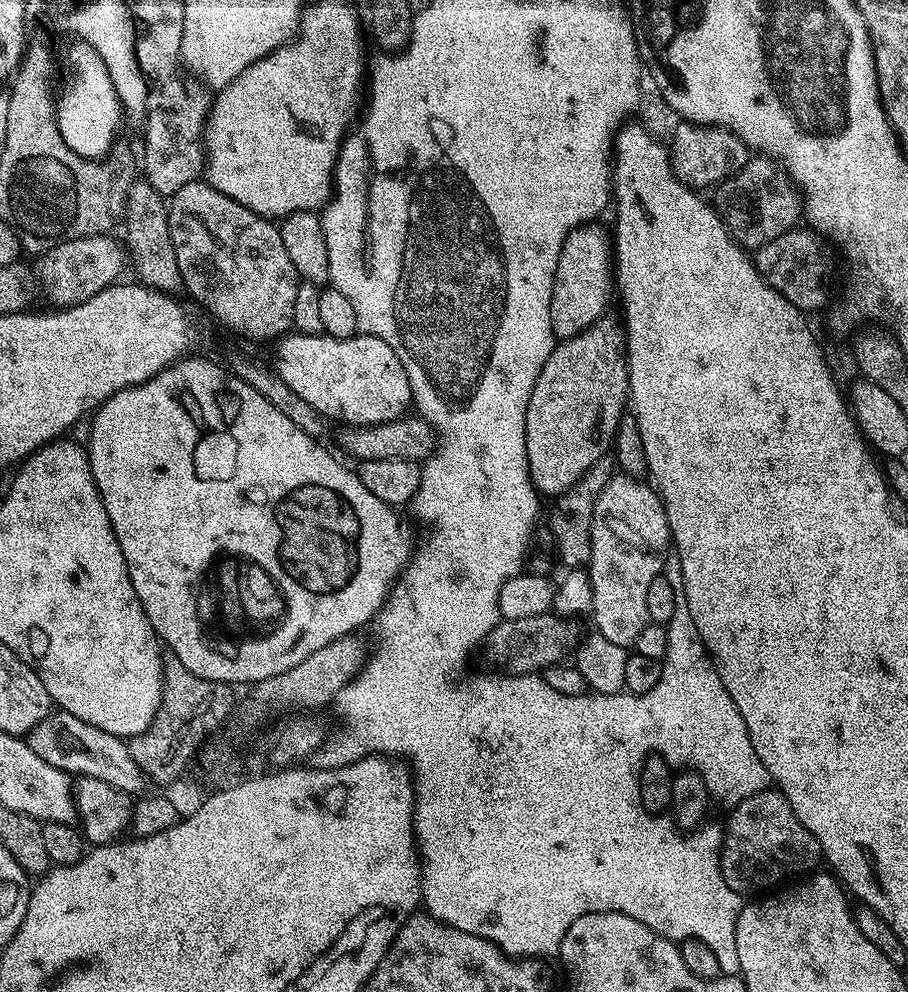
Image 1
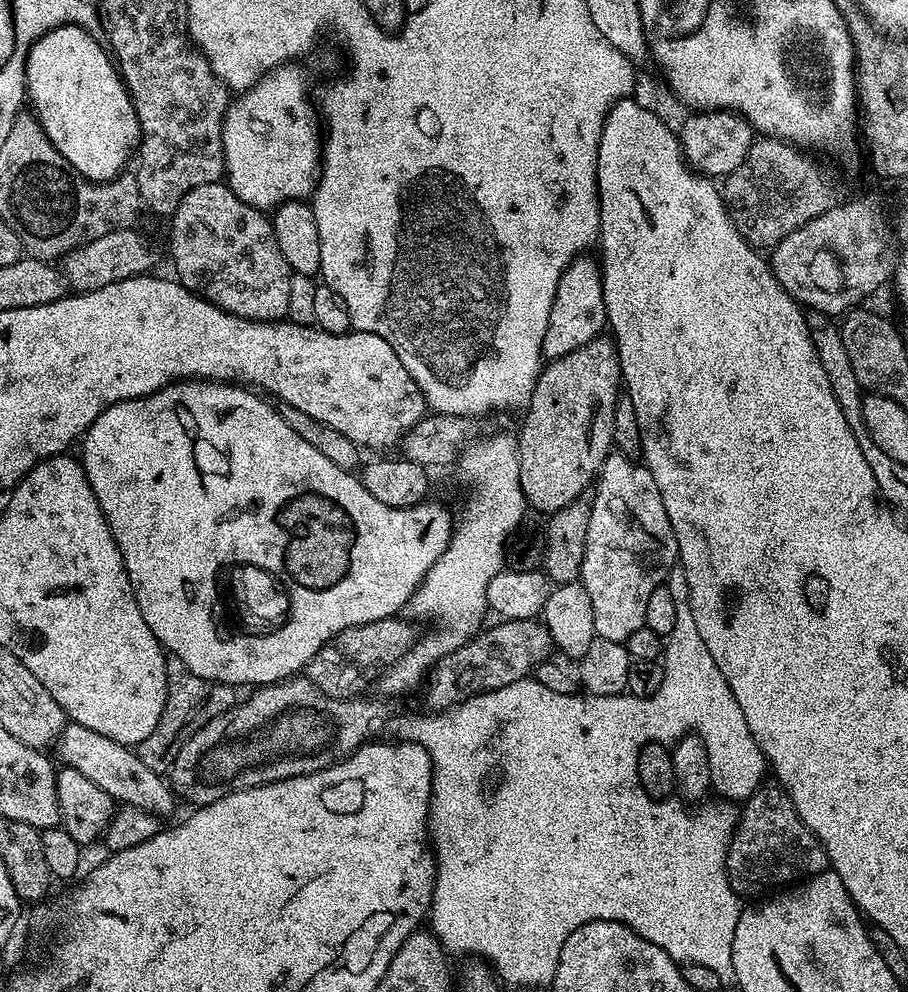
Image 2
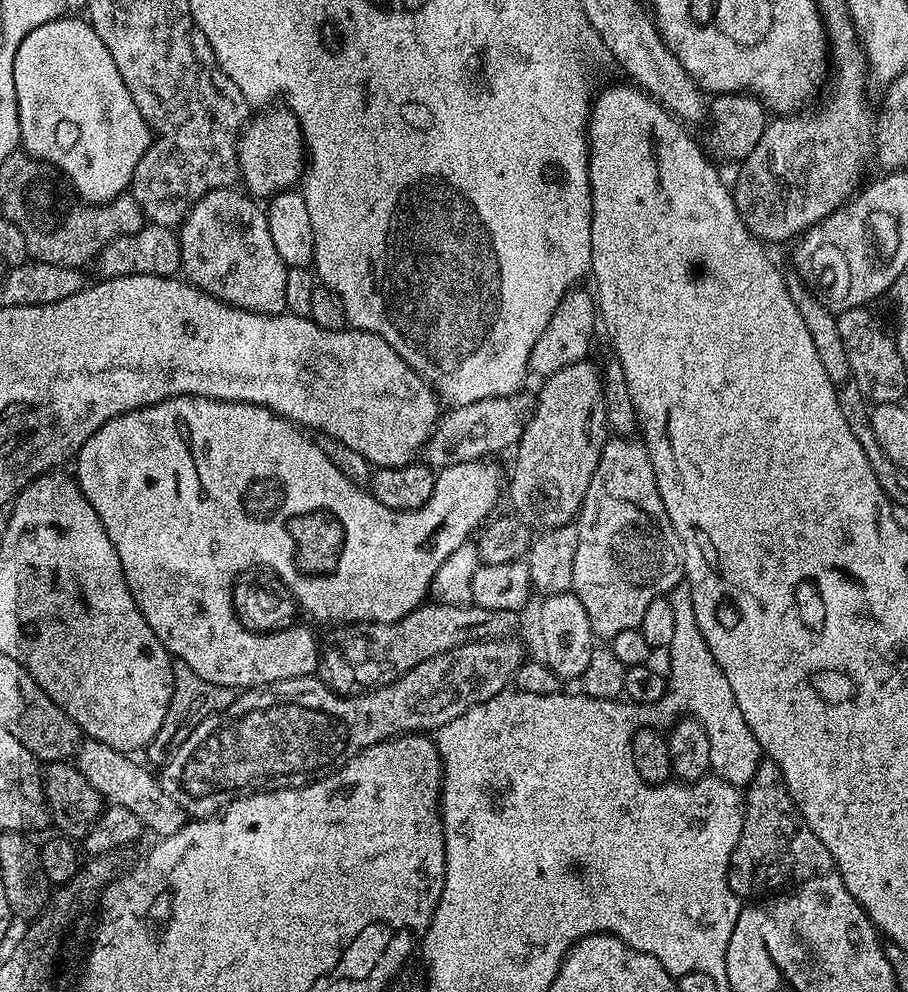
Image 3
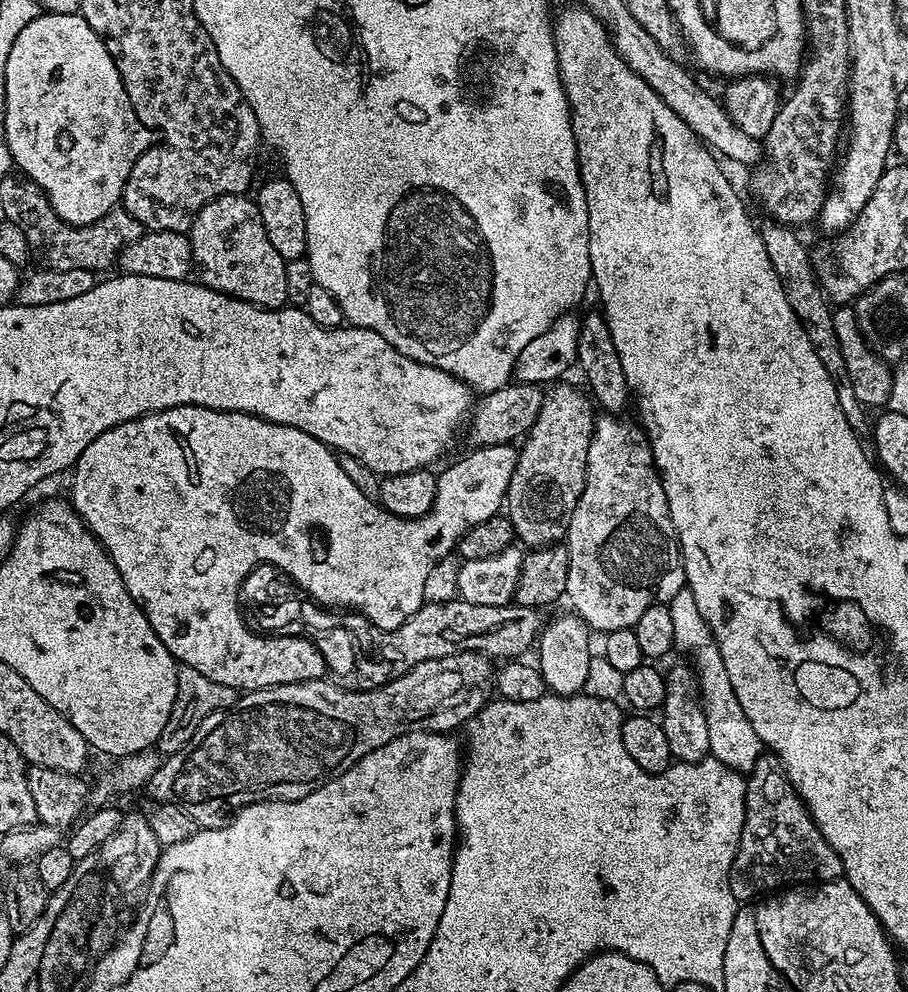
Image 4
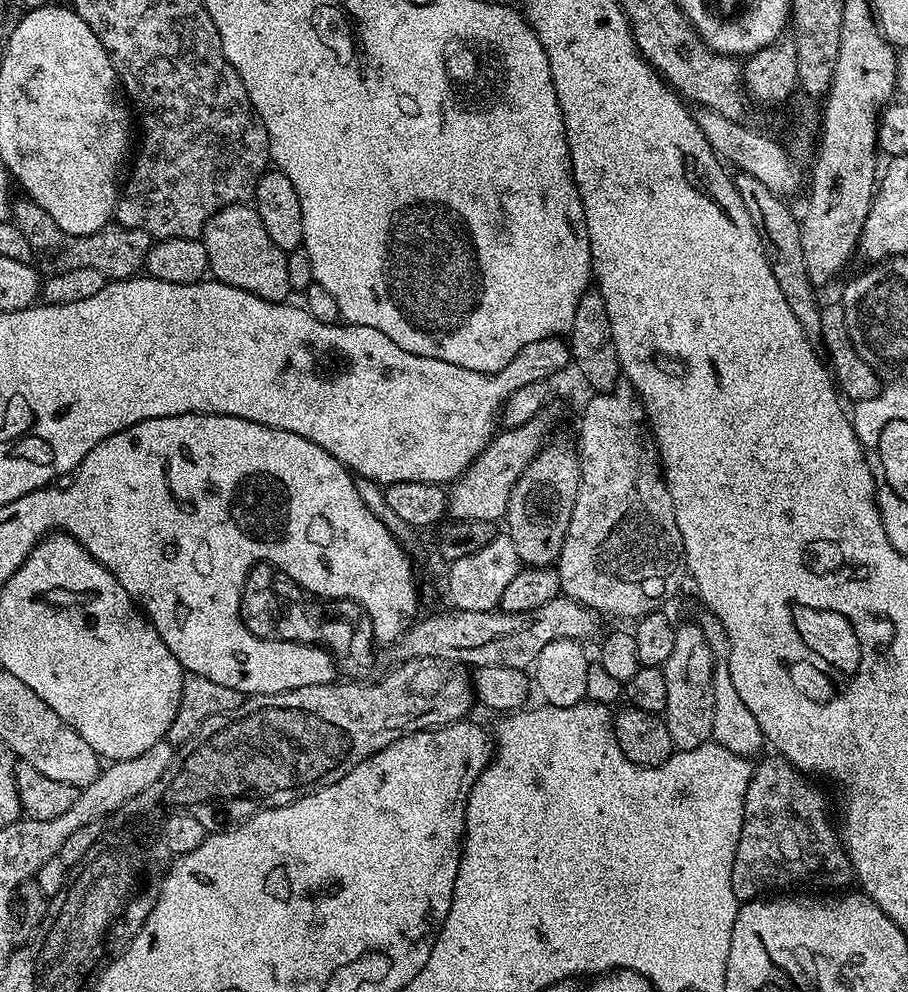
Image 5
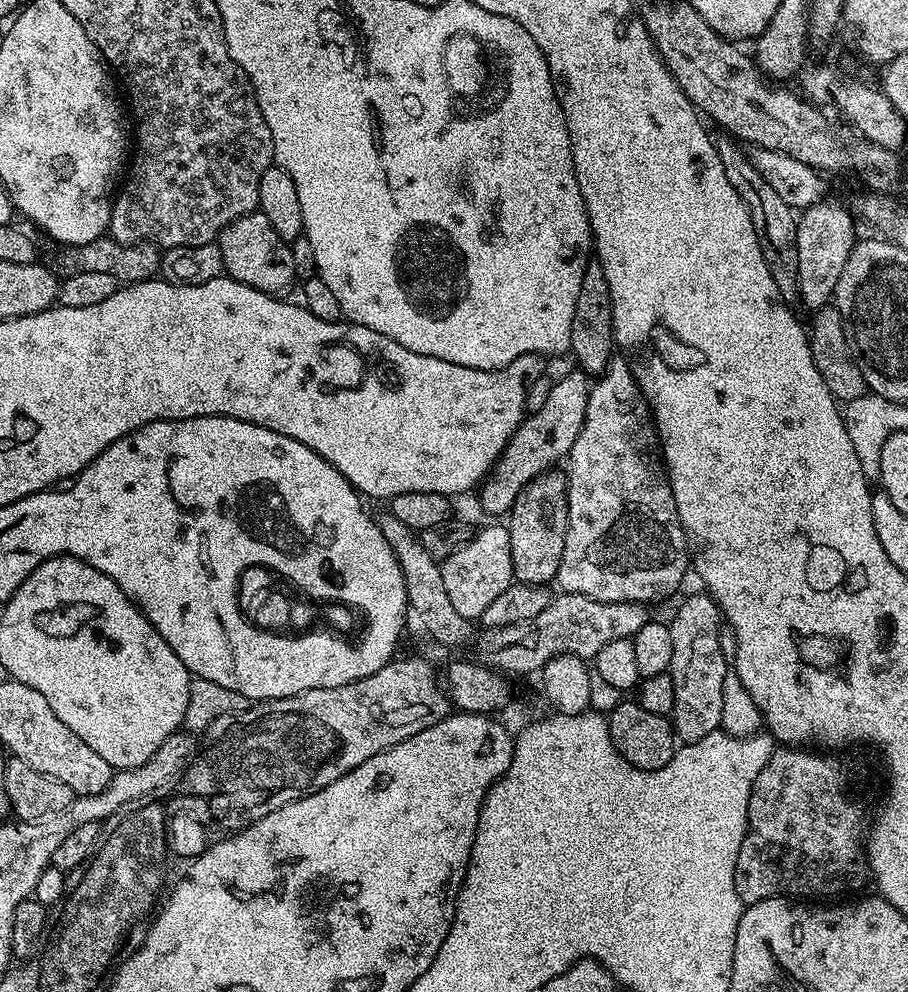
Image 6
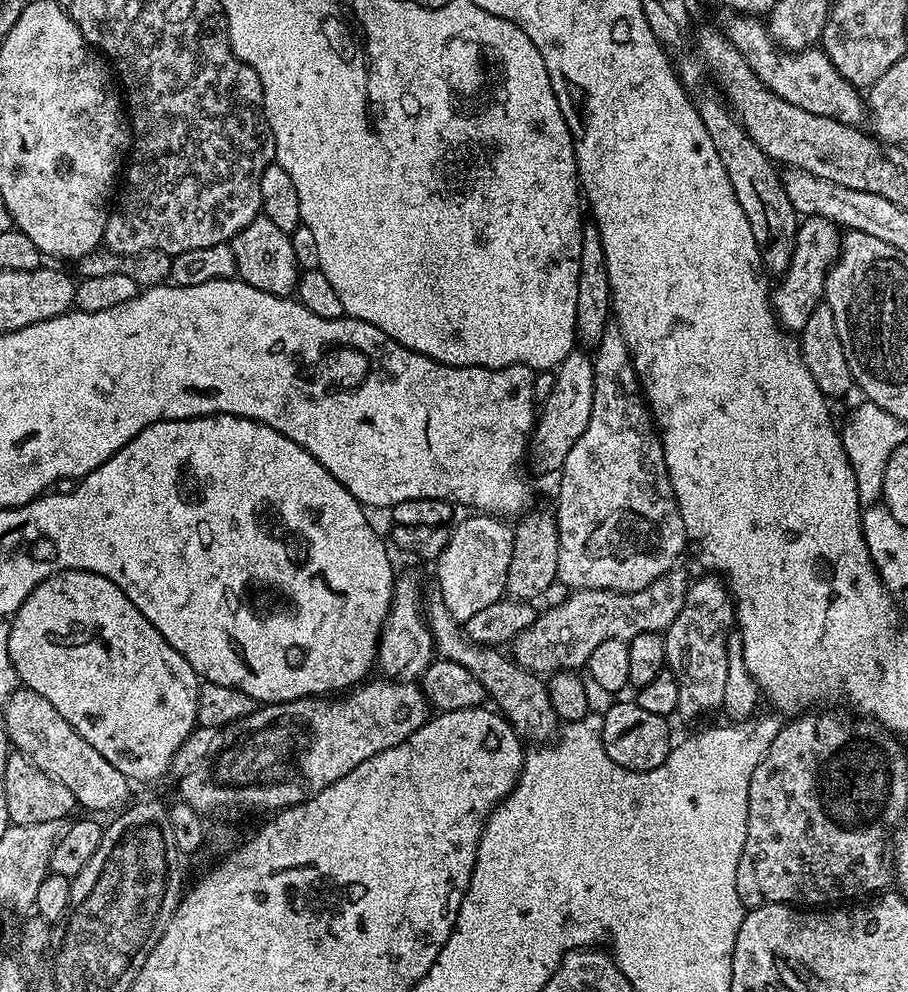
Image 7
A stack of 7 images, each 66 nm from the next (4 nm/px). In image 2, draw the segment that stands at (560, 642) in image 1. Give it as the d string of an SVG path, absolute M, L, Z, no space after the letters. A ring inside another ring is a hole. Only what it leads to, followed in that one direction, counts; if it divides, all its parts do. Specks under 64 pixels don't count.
M539 619L500 620L493 628L487 628L432 667L422 688L431 711L443 712L479 692L498 690L510 686L510 682L531 677L538 665L553 655L552 636Z

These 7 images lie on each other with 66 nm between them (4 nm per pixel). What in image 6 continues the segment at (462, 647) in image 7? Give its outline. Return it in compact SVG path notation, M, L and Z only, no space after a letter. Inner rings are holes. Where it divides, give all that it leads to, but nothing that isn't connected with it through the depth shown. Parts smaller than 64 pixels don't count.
M384 510L375 515L375 522L387 538L396 560L402 570L404 585L406 586L408 611L405 613L405 625L411 632L424 632L432 639L444 646L460 646L467 642L473 625L462 618L458 610L451 605L447 597L446 586L443 585L442 566L436 561L426 548L422 546L419 535L403 525L390 510Z

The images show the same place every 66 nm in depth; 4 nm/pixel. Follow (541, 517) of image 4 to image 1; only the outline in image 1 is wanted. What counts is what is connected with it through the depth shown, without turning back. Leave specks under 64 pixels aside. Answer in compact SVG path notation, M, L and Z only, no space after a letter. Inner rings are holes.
M605 314L599 320L582 330L582 334L574 334L569 340L560 340L553 347L550 358L546 358L546 366L542 366L542 374L538 374L538 382L534 382L534 390L530 394L530 402L526 406L526 454L528 455L528 469L530 470L530 478L532 485L535 486L537 493L541 497L555 498L562 493L570 490L580 481L582 474L586 474L586 470L590 470L590 466L594 466L599 460L605 459L604 452L613 447L616 431L620 425L620 419L626 415L626 405L629 403L628 394L628 357L626 355L626 345L624 342L624 325L619 319L616 320L611 314Z

